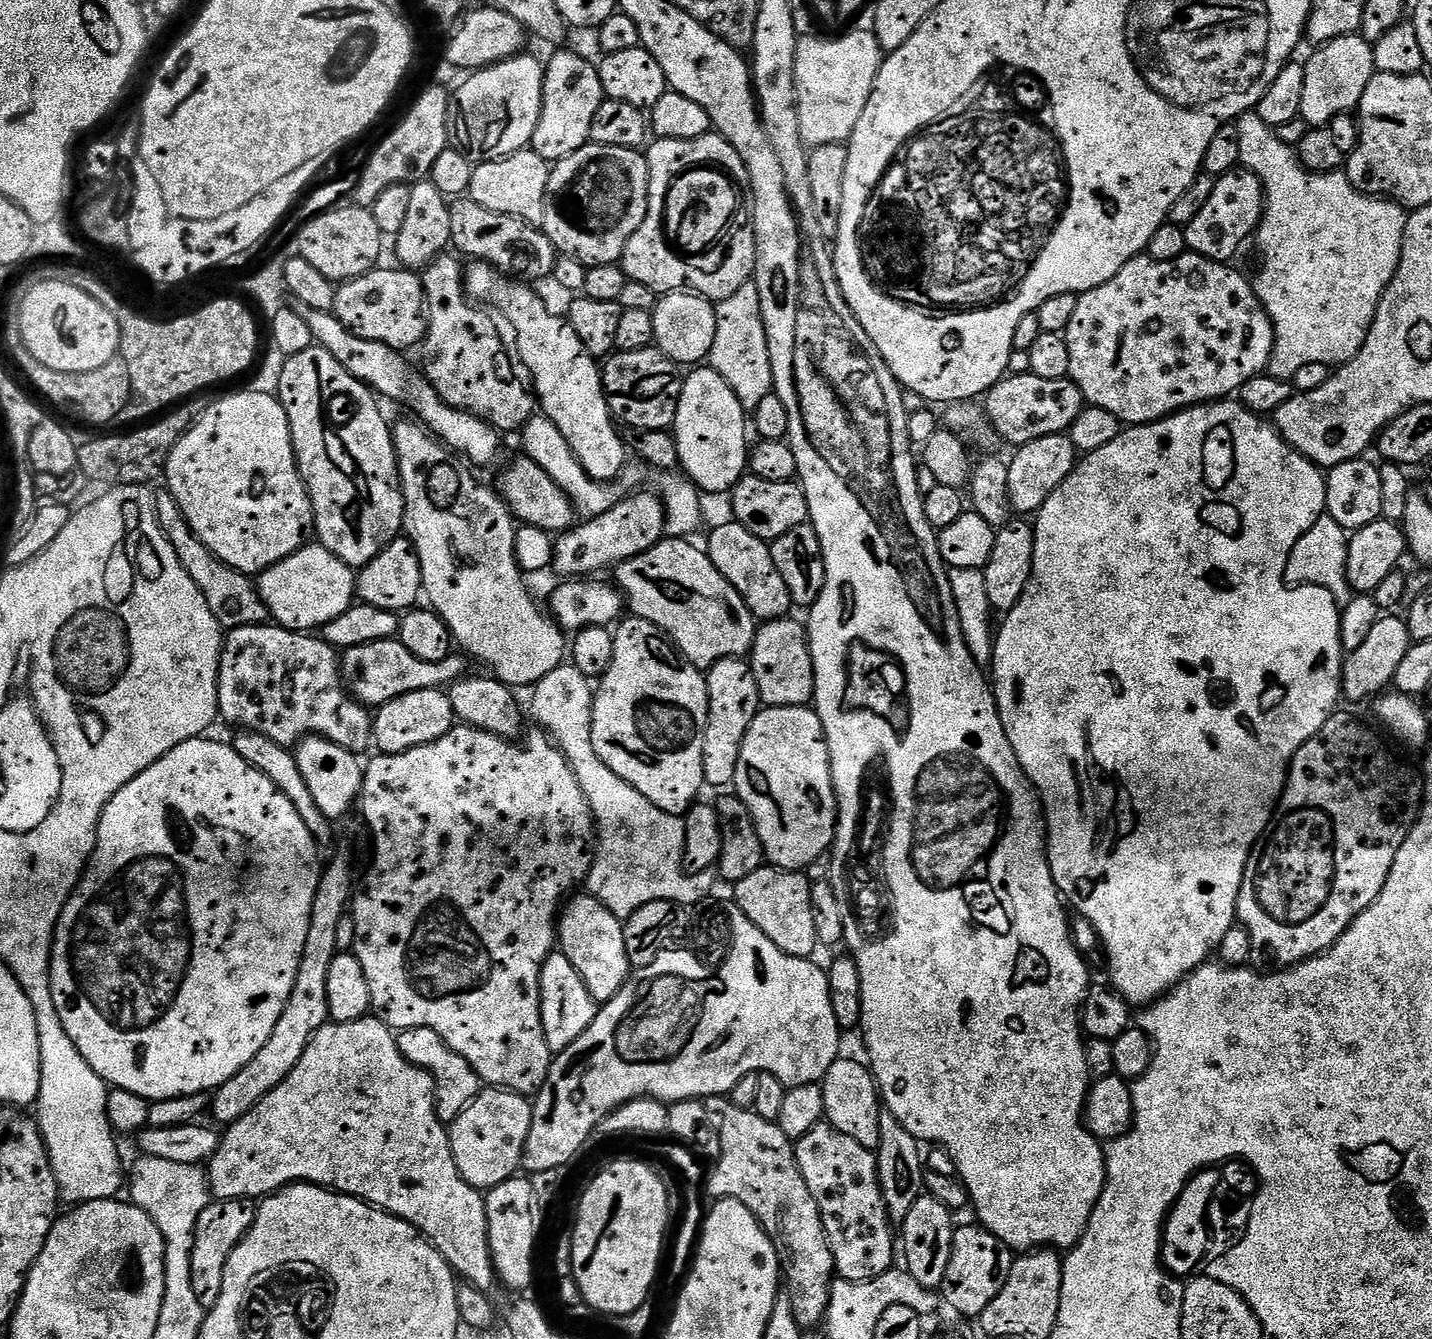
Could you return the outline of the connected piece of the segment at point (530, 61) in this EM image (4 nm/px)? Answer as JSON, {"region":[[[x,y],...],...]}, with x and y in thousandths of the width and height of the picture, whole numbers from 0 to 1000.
{"region":[[[364,40],[362,42],[357,42],[355,45],[352,45],[350,48],[345,48],[343,51],[336,51],[330,53],[330,57],[324,63],[322,64],[319,69],[315,72],[313,79],[313,104],[315,110],[319,111],[326,119],[330,120],[330,123],[339,122],[343,119],[350,119],[352,117],[358,117],[360,114],[367,113],[371,108],[372,101],[376,94],[376,88],[378,82],[378,67],[380,66],[380,48],[378,46],[374,46],[373,43],[369,40]]]}

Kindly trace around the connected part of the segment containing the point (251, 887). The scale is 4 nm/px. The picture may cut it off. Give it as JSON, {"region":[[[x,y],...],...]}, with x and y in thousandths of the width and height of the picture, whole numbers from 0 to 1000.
{"region":[[[145,552],[131,553],[122,557],[122,560],[119,560],[115,565],[108,568],[105,573],[99,575],[99,578],[96,578],[88,587],[85,587],[82,593],[80,593],[80,596],[70,609],[70,616],[67,621],[67,633],[64,636],[64,642],[62,642],[61,647],[59,649],[59,653],[57,654],[56,659],[50,666],[50,669],[45,674],[45,679],[41,686],[36,700],[35,736],[38,739],[38,751],[41,751],[41,760],[43,760],[43,766],[46,766],[46,772],[49,772],[49,778],[54,781],[54,787],[57,787],[57,790],[63,793],[66,802],[71,804],[73,810],[78,813],[91,814],[91,817],[96,817],[104,823],[133,817],[147,816],[154,813],[158,808],[161,808],[161,805],[163,805],[163,802],[166,802],[166,799],[169,799],[169,796],[172,796],[172,793],[175,793],[175,790],[177,790],[177,787],[180,787],[180,784],[186,781],[189,772],[191,772],[191,766],[194,766],[194,760],[197,760],[197,754],[200,754],[200,748],[203,748],[203,742],[205,739],[205,730],[208,730],[208,721],[211,718],[211,709],[214,709],[214,698],[216,695],[216,680],[219,677],[219,668],[222,665],[225,650],[224,634],[216,623],[214,614],[211,612],[211,608],[208,608],[208,605],[205,603],[205,599],[203,599],[203,596],[200,596],[200,593],[197,593],[197,590],[194,590],[194,587],[191,587],[191,584],[189,584],[186,578],[183,578],[179,574],[171,569],[163,561],[161,555],[153,556],[151,553]]]}

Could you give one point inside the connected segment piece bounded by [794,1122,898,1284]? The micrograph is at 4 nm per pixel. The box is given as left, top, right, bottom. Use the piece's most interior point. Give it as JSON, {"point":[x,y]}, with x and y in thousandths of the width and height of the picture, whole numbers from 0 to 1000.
{"point":[589,879]}

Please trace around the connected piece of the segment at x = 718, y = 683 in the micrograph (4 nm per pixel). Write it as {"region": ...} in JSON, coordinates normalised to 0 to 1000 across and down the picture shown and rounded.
{"region":[[[512,491],[502,493],[498,499],[494,500],[494,509],[494,538],[490,551],[490,575],[492,584],[495,589],[506,588],[513,586],[515,575],[515,563],[518,563],[518,554],[521,551],[521,545],[524,545],[524,539],[527,539],[529,532],[532,527],[529,518],[529,509],[527,509],[525,497],[522,492]]]}

